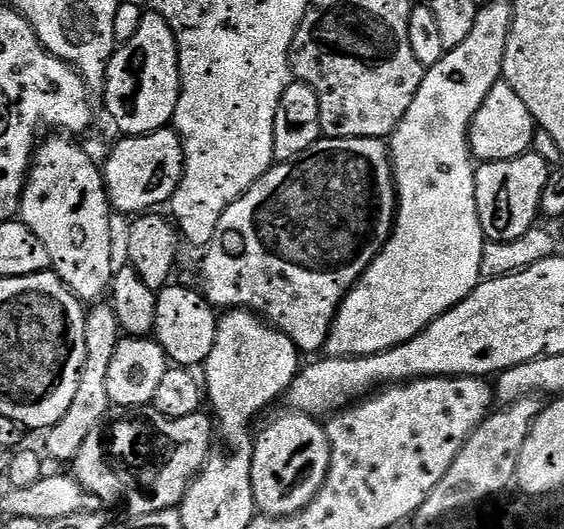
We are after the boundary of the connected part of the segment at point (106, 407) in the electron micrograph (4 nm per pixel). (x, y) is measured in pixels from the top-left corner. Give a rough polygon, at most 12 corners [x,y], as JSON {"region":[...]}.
{"region":[[113,304],[86,315],[76,399],[45,434],[56,460],[73,462],[107,420],[108,363],[121,333]]}

